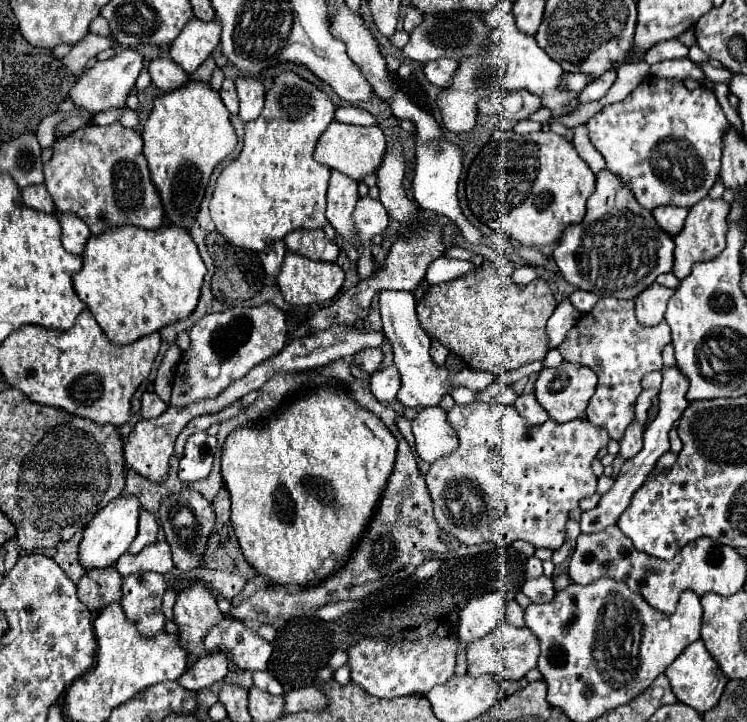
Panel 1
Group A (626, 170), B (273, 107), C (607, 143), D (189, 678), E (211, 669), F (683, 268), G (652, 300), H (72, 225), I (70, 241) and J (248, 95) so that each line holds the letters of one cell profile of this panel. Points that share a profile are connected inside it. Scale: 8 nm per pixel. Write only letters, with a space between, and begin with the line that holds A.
A C
B
D E
F
G
H I
J

